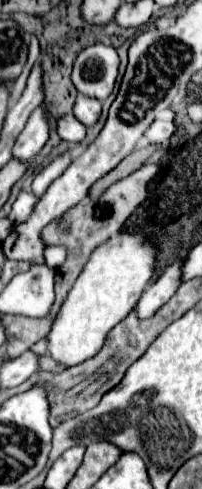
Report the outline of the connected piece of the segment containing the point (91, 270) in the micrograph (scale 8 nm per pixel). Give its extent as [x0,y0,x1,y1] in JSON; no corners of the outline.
[48,231,158,367]

